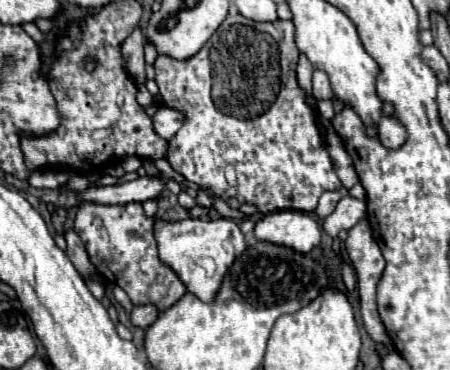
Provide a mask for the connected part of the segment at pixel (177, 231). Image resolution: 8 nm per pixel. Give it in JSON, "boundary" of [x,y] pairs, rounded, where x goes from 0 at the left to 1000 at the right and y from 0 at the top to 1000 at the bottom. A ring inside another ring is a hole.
{"boundary":[[[344,586],[344,646],[349,646],[349,673],[353,673],[353,700],[393,738],[402,765],[433,803],[460,819],[473,814],[509,716],[549,668],[531,608],[513,592],[367,597],[367,592]]]}

